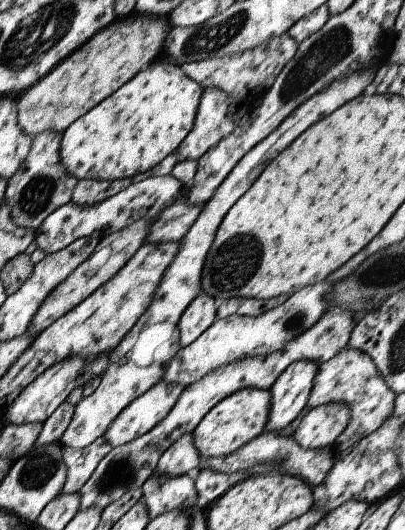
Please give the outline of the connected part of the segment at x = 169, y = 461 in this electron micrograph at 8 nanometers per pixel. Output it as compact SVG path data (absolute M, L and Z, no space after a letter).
M192 433L178 438L165 454L162 454L155 473L168 478L176 478L176 476L184 476L184 474L193 474L200 467L199 452L194 446Z

